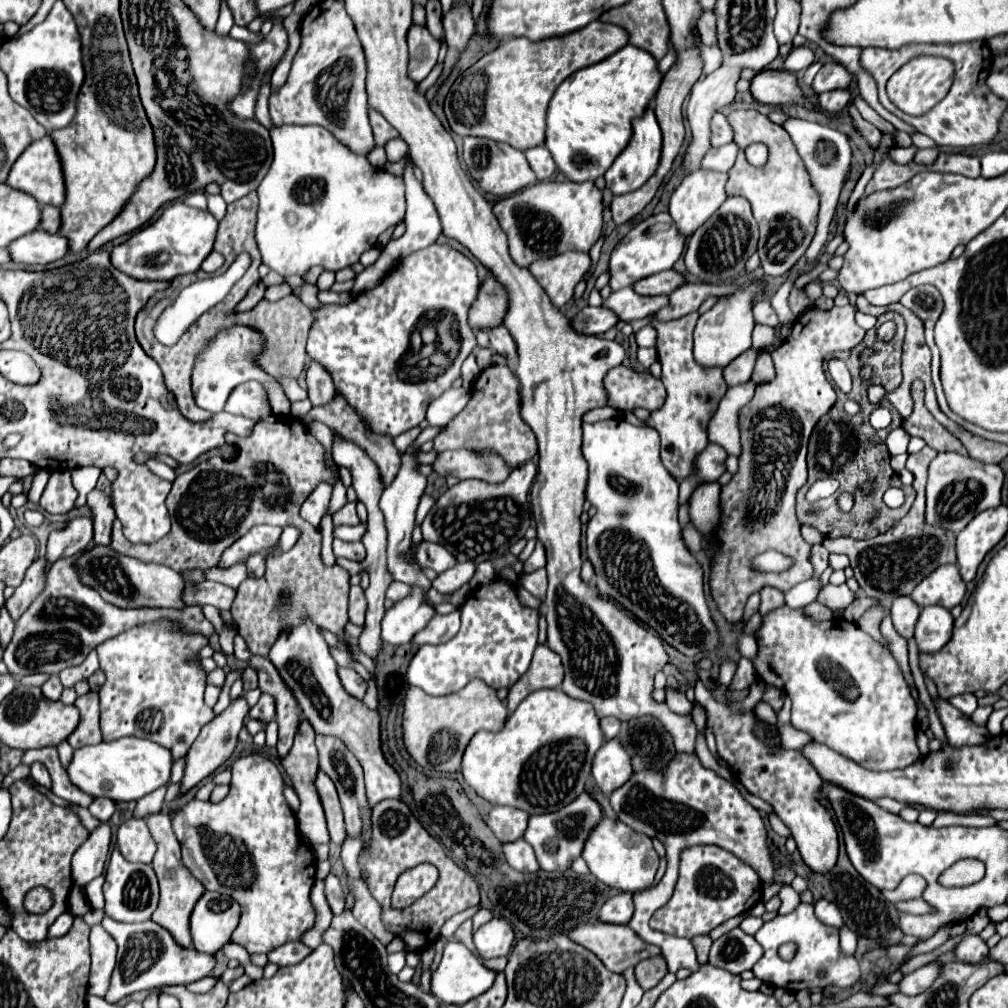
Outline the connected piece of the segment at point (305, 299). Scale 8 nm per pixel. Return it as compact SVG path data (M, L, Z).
M304 283L304 285L300 285L300 287L292 287L292 295L296 295L304 305L308 305L310 309L320 309L322 307L322 303L318 301L318 287L316 285L312 285L312 283Z

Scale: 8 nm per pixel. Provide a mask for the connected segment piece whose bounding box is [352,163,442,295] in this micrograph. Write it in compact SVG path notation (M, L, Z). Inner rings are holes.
M408 163L406 173L404 173L404 183L406 183L406 203L408 203L404 223L406 223L408 231L406 231L400 239L390 241L390 243L382 249L380 259L378 259L374 265L366 267L360 275L356 275L356 283L354 283L354 289L352 289L354 295L360 295L360 293L364 293L364 291L368 291L368 289L374 289L374 287L384 279L386 271L390 271L394 265L398 265L404 257L408 257L408 255L412 255L412 253L416 253L416 251L420 251L420 249L426 249L426 247L434 245L436 239L438 239L440 233L442 233L442 225L440 225L440 219L438 219L436 207L432 205L432 199L424 193L422 183L416 181L416 177L412 175L412 169L414 169L414 165Z

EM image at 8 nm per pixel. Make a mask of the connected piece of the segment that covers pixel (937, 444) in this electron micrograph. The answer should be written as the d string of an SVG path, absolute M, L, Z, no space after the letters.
M922 381L912 383L912 399L914 399L914 413L908 419L904 419L902 429L912 437L924 439L926 445L930 445L936 451L954 451L960 455L968 455L966 447L944 425L940 425L932 417L932 413L924 407Z

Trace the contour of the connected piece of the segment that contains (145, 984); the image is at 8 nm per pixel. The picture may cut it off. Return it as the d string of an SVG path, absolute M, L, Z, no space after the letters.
M104 917L104 929L116 939L118 943L118 959L116 969L110 979L110 987L104 995L108 1003L116 1003L122 997L128 997L136 991L152 991L170 985L188 985L206 977L214 965L216 957L208 953L200 953L196 949L182 949L172 941L172 935L156 925L154 921L142 923L116 923L110 917Z

